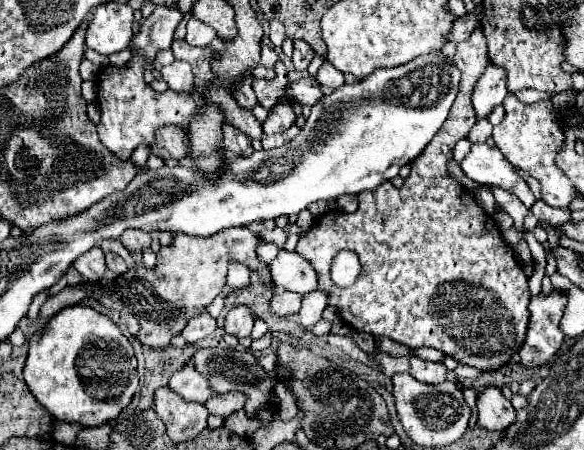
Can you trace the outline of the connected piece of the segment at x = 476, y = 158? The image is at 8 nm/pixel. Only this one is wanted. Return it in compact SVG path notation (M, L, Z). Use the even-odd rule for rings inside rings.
M472 144L466 158L460 162L462 172L478 184L502 184L504 190L514 192L524 206L534 204L534 194L528 190L528 184L514 172L514 166L506 162L504 154L496 146Z

